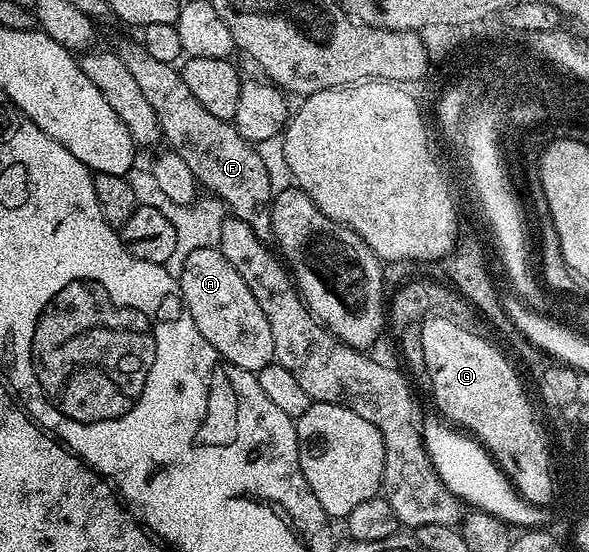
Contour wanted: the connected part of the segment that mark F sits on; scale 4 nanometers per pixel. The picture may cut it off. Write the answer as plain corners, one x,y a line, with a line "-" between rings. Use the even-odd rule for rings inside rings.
139,41
122,43
118,53
130,76
134,76
139,90
146,95
150,108
154,108
163,141
182,156
182,160
186,160
197,183
203,189
205,186
209,195
219,198
231,217
250,224
258,240
271,243
274,191
259,149
246,141
229,119
210,116
210,112
198,104
194,92
190,92
186,80
182,80
173,63
154,60

